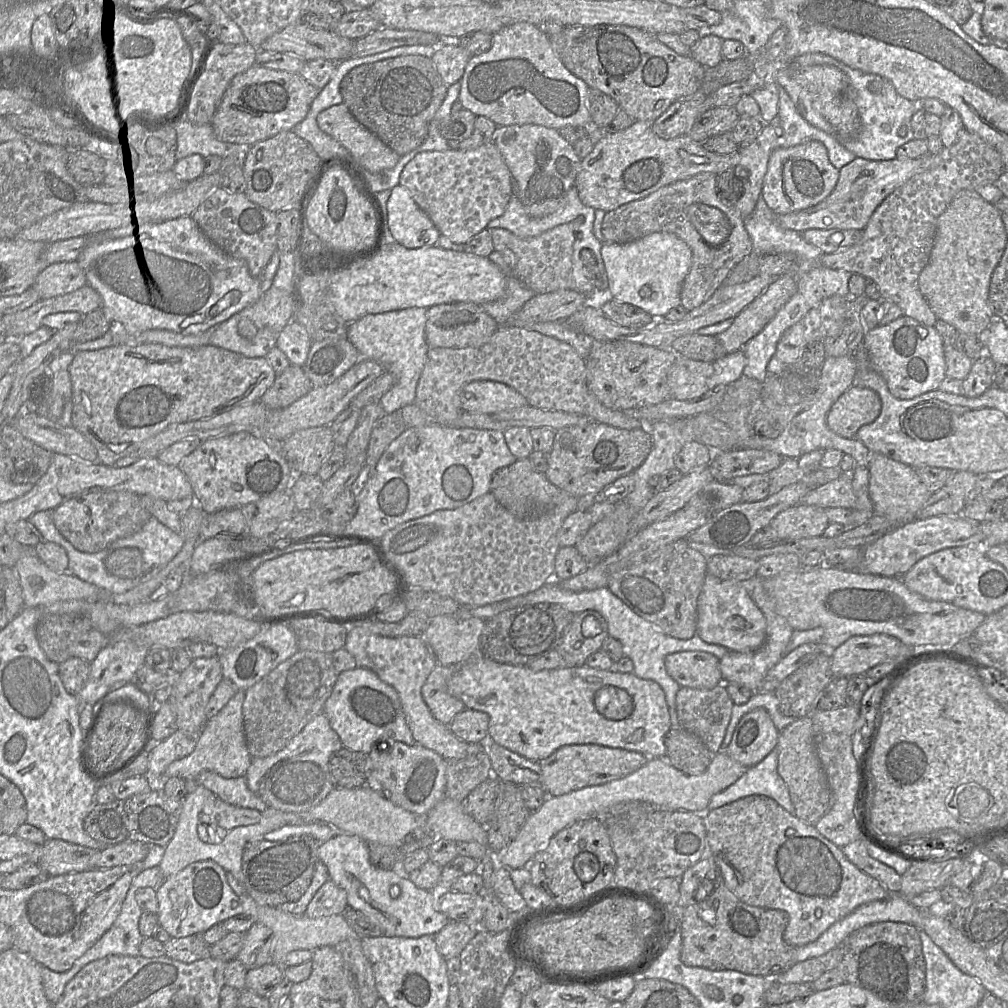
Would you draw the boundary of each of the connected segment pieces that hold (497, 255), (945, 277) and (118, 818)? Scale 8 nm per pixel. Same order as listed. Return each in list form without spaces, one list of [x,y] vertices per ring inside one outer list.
[[[583,217],[568,224],[559,225],[532,238],[520,238],[502,228],[489,229],[493,252],[488,256],[506,276],[513,276],[535,295],[572,288],[572,246],[575,231],[583,223]]]
[[[964,189],[958,192],[953,200],[950,202],[946,210],[938,217],[937,224],[936,224],[936,233],[934,238],[933,247],[930,253],[930,257],[928,263],[921,271],[919,275],[919,289],[926,299],[928,305],[930,306],[931,310],[934,312],[936,317],[940,320],[943,320],[953,327],[959,333],[966,333],[975,336],[979,336],[990,324],[994,312],[992,310],[990,301],[989,301],[989,287],[990,281],[993,274],[994,269],[998,265],[1007,243],[1007,233],[1005,230],[1005,226],[1002,220],[1002,212],[1000,212],[994,204],[984,200],[975,190]]]
[[[115,799],[109,804],[97,804],[84,819],[85,832],[94,840],[107,846],[128,839],[126,828],[125,801]]]

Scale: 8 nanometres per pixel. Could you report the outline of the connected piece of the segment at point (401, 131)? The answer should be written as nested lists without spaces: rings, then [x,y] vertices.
[[[422,55],[397,56],[357,66],[340,84],[342,103],[347,106],[355,119],[400,157],[411,153],[425,142],[429,124],[443,104],[448,88],[432,60]]]

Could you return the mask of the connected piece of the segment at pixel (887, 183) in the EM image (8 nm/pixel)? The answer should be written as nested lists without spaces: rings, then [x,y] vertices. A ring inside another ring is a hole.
[[[930,154],[901,160],[872,161],[855,158],[839,169],[839,178],[831,194],[820,203],[800,211],[776,215],[779,224],[786,228],[803,232],[808,229],[864,229],[877,207],[884,199],[901,187],[911,177],[942,162],[940,154]]]

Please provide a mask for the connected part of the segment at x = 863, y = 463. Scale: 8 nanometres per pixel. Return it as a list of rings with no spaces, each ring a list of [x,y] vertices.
[[[853,356],[827,357],[817,373],[817,389],[811,401],[788,406],[763,402],[762,398],[752,407],[745,425],[738,430],[739,447],[742,449],[762,449],[775,452],[783,458],[796,458],[814,450],[837,449],[855,460],[851,472],[852,489],[856,504],[852,508],[850,527],[859,526],[871,518],[875,512],[869,495],[869,449],[856,438],[845,438],[833,432],[827,425],[826,416],[837,399],[854,385],[856,361]]]

